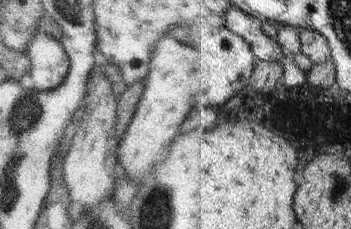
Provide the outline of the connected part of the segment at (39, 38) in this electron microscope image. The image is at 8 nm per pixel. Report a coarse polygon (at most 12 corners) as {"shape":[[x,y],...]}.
{"shape":[[44,30],[24,54],[39,91],[57,88],[70,61],[61,40]]}

